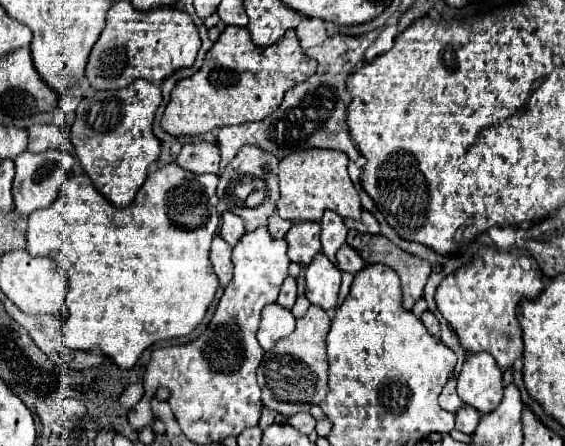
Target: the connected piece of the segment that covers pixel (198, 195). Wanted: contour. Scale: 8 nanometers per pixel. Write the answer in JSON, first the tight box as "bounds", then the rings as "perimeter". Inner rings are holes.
{"bounds":[27,164,219,370],"perimeter":[[[167,164],[149,174],[127,208],[115,208],[95,190],[87,174],[81,174],[65,180],[51,206],[29,216],[27,252],[53,258],[69,276],[62,334],[71,350],[99,350],[129,370],[157,340],[183,338],[201,324],[219,286],[209,260],[209,246],[219,226],[215,188],[215,174],[193,174]]]}

